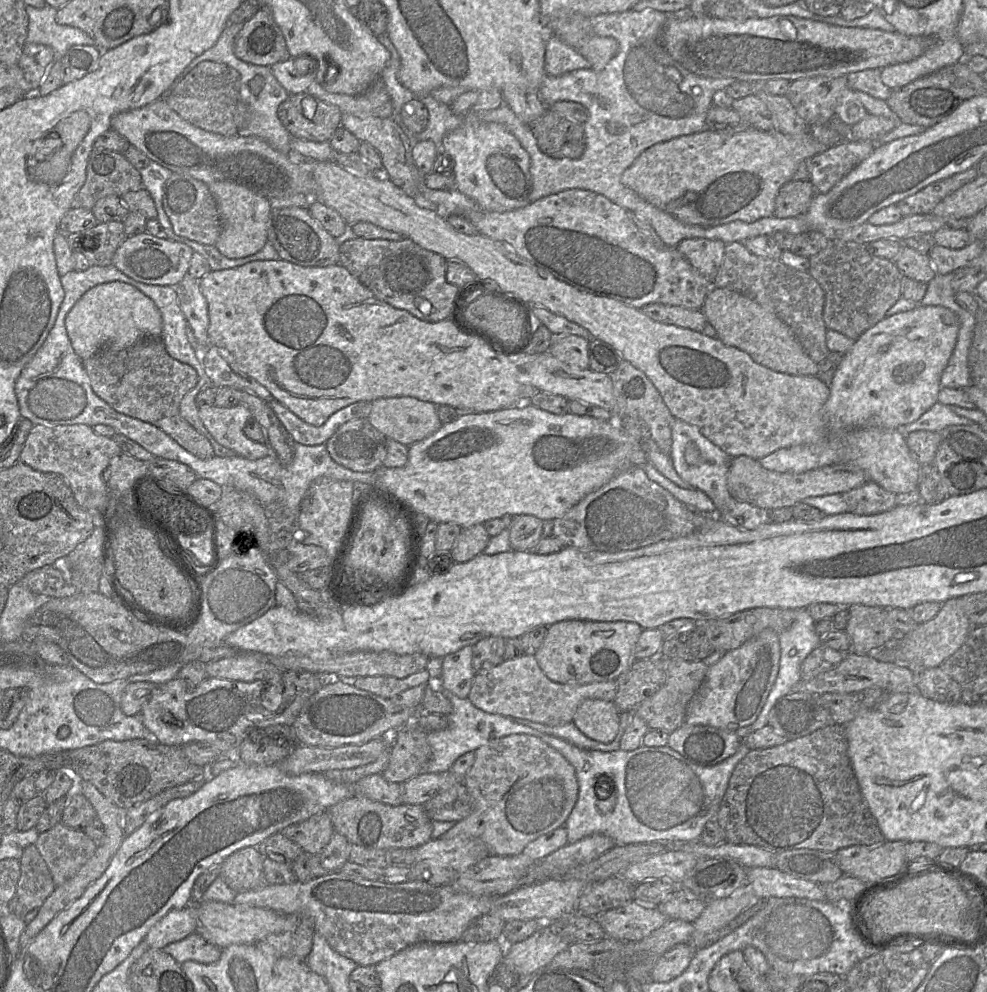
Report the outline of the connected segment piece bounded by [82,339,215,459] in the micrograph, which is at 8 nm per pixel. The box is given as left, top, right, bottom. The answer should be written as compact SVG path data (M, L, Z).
M161 339L142 340L121 351L101 349L82 360L95 394L114 410L153 424L181 447L200 459L215 456L206 437L193 428L179 412L181 400L198 381L196 370L172 358Z

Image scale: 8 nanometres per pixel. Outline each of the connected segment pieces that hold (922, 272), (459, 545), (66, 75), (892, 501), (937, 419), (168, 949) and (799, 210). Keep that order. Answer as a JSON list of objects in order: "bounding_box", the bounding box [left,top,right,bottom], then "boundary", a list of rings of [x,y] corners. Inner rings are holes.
[{"bounding_box":[894,245,937,284],"boundary":[[[905,245],[894,262],[904,277],[918,282],[928,284],[937,274],[928,254],[921,254]]]},{"bounding_box":[450,524,490,562],"boundary":[[[483,524],[463,529],[450,551],[453,562],[468,562],[478,554],[483,553],[489,541],[490,536]]]},{"bounding_box":[61,45,102,84],"boundary":[[[74,45],[61,58],[63,84],[83,78],[98,69],[102,50],[96,45]]]},{"bounding_box":[842,481,897,515],"boundary":[[[872,481],[842,494],[848,512],[857,515],[874,515],[888,511],[897,506],[896,496]]]},{"bounding_box":[898,403,971,436],"boundary":[[[936,403],[915,422],[898,428],[905,436],[919,431],[940,432],[948,426],[971,425],[971,420],[958,416],[946,405]]]},{"bounding_box":[162,932,222,964],"boundary":[[[196,932],[182,940],[168,944],[162,950],[171,955],[179,964],[189,960],[212,964],[217,962],[222,954],[222,948],[206,941]]]},{"bounding_box":[773,180,816,219],"boundary":[[[809,180],[790,181],[784,184],[776,197],[773,217],[785,219],[803,215],[816,193]]]}]

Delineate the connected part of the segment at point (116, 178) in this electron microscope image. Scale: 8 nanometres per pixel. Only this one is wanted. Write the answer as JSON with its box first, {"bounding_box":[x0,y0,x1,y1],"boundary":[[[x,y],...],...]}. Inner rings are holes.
{"bounding_box":[73,147,143,209],"boundary":[[[94,147],[87,164],[86,181],[73,200],[74,208],[92,209],[96,202],[106,196],[121,197],[127,192],[143,188],[140,171],[137,170],[123,153]]]}

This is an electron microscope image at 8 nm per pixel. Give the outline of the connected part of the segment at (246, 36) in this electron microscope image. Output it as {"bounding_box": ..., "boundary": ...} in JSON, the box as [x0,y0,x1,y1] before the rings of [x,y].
{"bounding_box":[234,6,291,66],"boundary":[[[266,6],[243,24],[234,41],[234,53],[247,63],[261,66],[291,58],[283,33]]]}

